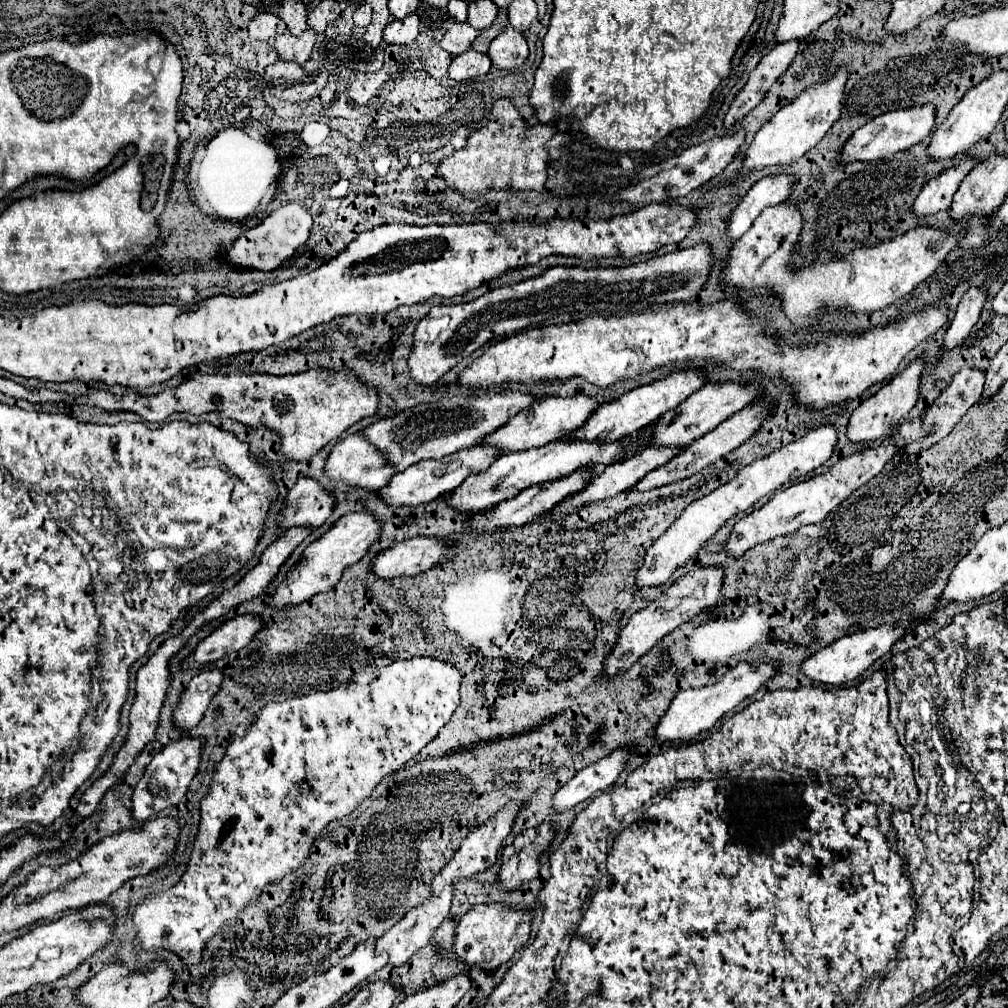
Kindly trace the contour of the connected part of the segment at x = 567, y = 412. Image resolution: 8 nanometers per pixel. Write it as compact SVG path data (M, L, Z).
M576 394L572 398L550 396L542 402L538 402L536 406L532 406L532 410L524 410L524 412L516 414L516 418L512 418L512 422L508 422L508 426L502 426L500 430L496 430L496 434L490 434L488 438L484 438L484 444L500 446L506 452L520 452L520 450L528 450L528 448L540 448L548 442L562 440L572 430L582 428L586 424L586 420L596 412L596 408L602 406L604 402L606 400L602 396L594 396L594 398L584 396L584 394Z

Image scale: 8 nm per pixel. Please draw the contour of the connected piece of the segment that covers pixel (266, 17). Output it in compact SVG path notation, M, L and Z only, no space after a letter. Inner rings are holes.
M268 12L258 14L258 16L250 22L250 26L248 26L250 36L256 38L256 40L264 40L264 42L276 38L276 36L282 34L284 30L286 30L286 24L284 24L276 14L268 14Z

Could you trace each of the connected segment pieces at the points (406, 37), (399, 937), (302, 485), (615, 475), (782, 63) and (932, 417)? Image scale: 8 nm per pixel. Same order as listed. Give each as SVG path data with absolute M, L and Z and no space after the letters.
M408 14L402 20L392 20L384 30L384 42L388 44L412 44L418 36L420 20L416 14Z
M444 886L444 890L438 894L438 896L432 896L428 900L424 900L420 906L414 906L412 910L406 912L406 916L396 924L392 926L384 936L378 938L376 942L376 954L378 952L388 952L390 956L390 964L392 966L400 966L404 962L410 960L410 956L420 950L422 946L426 946L426 942L430 940L432 932L440 926L440 922L450 914L450 906L452 906L452 886Z
M298 476L290 488L278 526L288 530L292 526L320 528L334 512L336 498L320 482L308 476Z
M648 446L646 450L642 450L640 454L634 454L632 458L624 460L624 462L618 462L616 466L608 466L602 474L594 476L592 482L588 484L588 490L582 490L580 494L572 494L572 498L566 498L564 502L560 502L560 506L556 506L554 510L554 518L562 518L564 514L572 512L572 508L580 506L580 504L588 504L588 502L596 502L596 500L604 500L604 498L610 498L618 492L626 492L630 490L632 486L636 486L648 472L656 470L658 466L664 466L666 462L670 462L674 456L678 456L684 448L682 446Z
M800 40L782 42L770 54L766 54L762 58L762 62L750 74L750 80L746 82L746 86L738 92L738 96L730 104L730 110L728 110L726 118L724 118L724 126L726 128L732 128L754 106L758 106L758 102L764 100L764 96L770 90L770 86L776 84L786 74L786 70L790 68L798 48L800 48Z
M962 368L960 372L956 372L952 382L926 410L924 428L928 428L930 434L918 444L918 448L930 448L932 444L948 436L950 430L968 412L968 408L980 400L982 390L984 390L984 370Z

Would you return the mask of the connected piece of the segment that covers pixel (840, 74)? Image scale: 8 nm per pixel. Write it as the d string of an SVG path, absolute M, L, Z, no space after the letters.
M840 66L830 80L808 86L788 106L778 110L778 114L772 116L754 136L754 142L750 144L748 156L744 160L744 172L766 166L790 166L792 162L800 160L812 146L816 146L824 138L824 134L834 126L834 122L840 120L846 80L848 70Z

